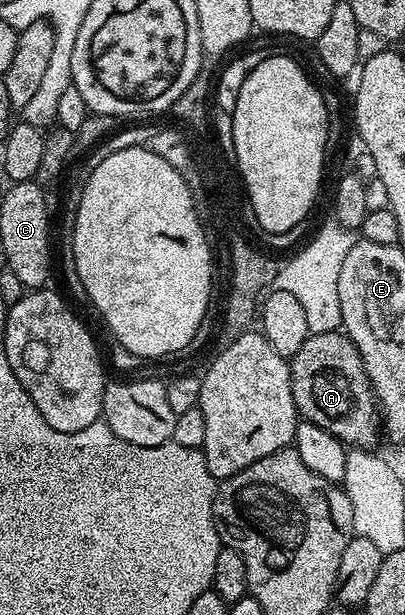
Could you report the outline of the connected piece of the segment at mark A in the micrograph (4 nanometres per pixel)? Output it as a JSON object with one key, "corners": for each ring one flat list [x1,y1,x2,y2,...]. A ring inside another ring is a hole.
{"corners":[[342,331,311,334,289,363,295,410,306,423,329,430,345,446,376,447,379,436,381,440,379,406,361,354,349,337]]}

